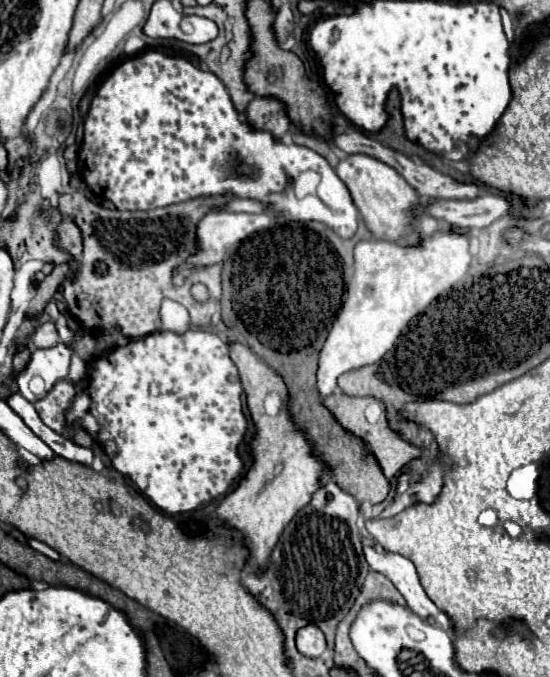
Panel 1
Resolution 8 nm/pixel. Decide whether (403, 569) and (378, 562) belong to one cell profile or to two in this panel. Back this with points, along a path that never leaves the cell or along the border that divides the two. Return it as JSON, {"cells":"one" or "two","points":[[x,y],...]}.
{"cells":"one","points":[[391,565]]}

